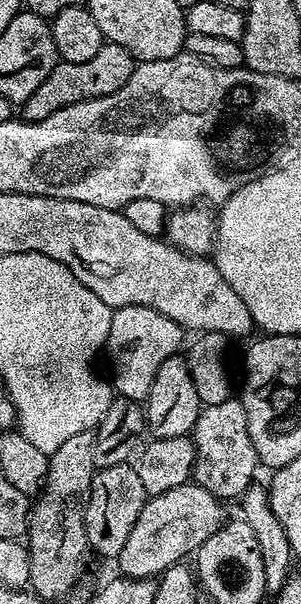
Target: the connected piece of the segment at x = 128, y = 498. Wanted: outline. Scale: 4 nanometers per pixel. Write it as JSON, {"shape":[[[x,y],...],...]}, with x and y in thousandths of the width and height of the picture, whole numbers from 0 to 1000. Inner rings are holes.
{"shape":[[[412,765],[359,775],[329,775],[302,800],[302,821],[289,826],[282,851],[299,912],[392,924],[402,917],[402,904],[415,904],[419,894],[429,892],[429,882],[455,866],[455,851],[468,851],[488,825],[482,805],[468,805],[468,791],[455,791],[455,778],[432,767]]]}

